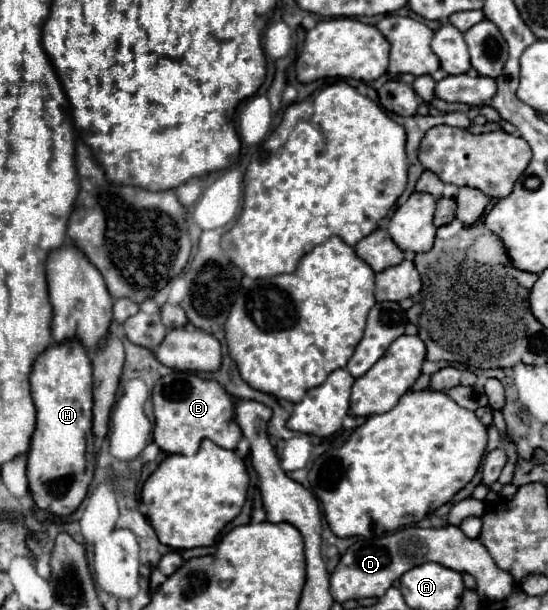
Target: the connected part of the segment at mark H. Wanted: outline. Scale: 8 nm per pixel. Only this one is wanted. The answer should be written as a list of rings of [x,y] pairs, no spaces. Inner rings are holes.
[[[67,341],[49,347],[45,353],[41,353],[33,365],[31,373],[31,395],[37,409],[37,429],[31,437],[31,449],[27,453],[27,479],[29,479],[29,493],[35,501],[35,505],[41,511],[49,511],[59,517],[69,517],[77,511],[81,501],[87,495],[89,481],[83,483],[85,475],[85,453],[87,453],[87,431],[91,429],[91,361],[89,353],[83,349],[79,341]]]

